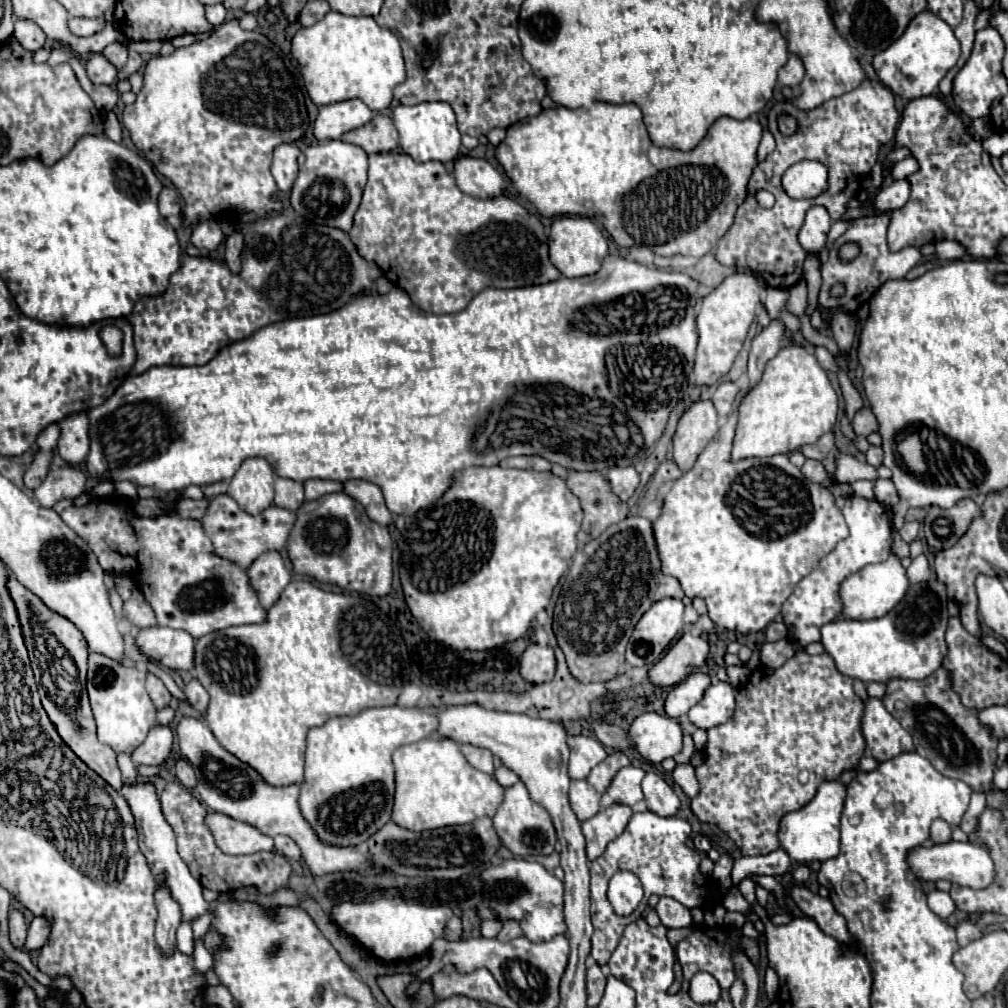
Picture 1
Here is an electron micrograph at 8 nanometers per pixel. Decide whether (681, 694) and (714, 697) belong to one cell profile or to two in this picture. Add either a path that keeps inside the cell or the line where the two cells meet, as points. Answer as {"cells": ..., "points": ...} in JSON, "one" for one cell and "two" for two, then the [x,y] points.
{"cells":"two","points":[[686,718],[688,711],[692,707],[694,707],[694,705],[697,705],[702,700],[705,690],[711,685],[711,682],[713,680]]}

